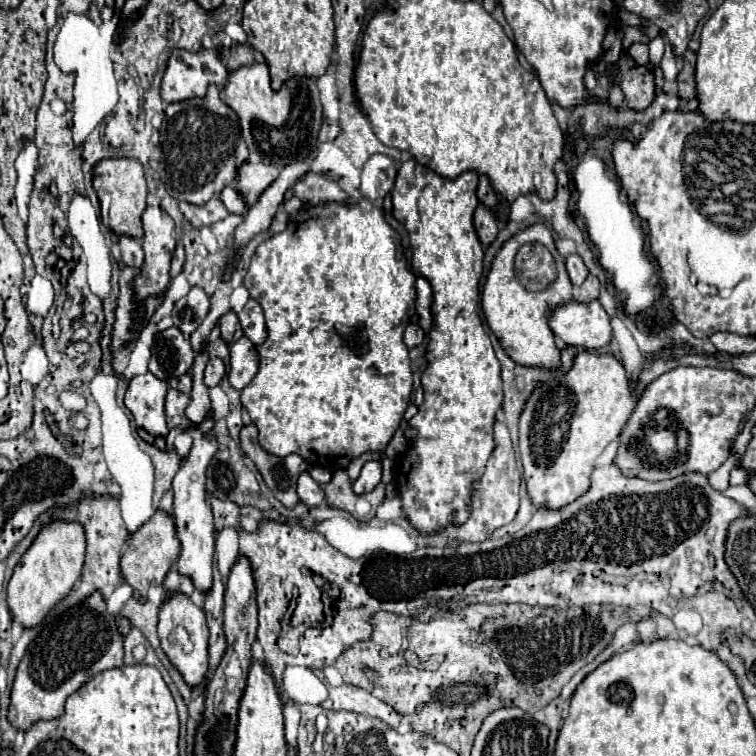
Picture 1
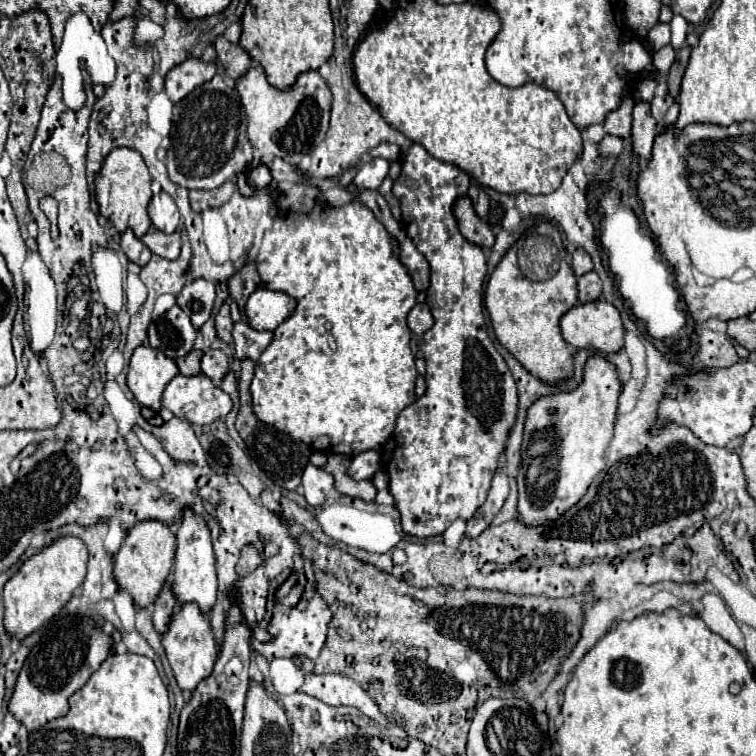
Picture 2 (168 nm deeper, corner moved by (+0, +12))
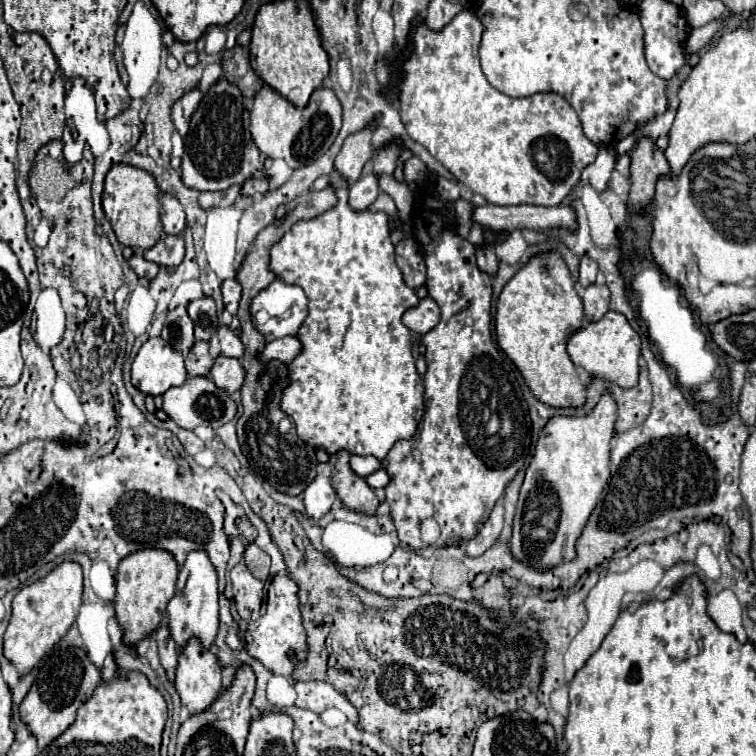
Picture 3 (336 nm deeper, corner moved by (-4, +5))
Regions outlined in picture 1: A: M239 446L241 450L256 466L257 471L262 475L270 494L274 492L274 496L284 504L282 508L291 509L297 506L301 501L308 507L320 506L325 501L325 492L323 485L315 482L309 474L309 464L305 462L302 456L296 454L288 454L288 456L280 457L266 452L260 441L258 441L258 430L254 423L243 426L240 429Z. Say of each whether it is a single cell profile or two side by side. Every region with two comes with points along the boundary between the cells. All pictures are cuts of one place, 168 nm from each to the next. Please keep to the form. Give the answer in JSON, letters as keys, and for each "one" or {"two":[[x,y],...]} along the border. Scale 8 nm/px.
{"A":{"two":[[308,471],[305,470],[296,481],[296,492],[300,500]]}}

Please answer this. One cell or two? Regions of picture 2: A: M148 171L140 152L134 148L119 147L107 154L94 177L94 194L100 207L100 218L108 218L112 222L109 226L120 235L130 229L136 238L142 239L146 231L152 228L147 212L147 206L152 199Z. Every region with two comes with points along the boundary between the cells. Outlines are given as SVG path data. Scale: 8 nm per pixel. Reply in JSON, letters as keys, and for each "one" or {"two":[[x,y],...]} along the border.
{"A":"one"}

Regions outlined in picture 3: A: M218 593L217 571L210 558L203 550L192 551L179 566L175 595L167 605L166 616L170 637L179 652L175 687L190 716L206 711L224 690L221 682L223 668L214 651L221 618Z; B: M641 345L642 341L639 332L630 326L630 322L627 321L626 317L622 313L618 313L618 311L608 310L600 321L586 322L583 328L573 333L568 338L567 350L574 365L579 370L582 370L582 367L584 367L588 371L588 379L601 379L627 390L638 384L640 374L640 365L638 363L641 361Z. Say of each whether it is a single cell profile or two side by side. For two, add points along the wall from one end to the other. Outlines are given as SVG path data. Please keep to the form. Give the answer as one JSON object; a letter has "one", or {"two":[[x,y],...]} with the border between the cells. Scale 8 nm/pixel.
{"A":{"two":[[213,649],[205,648],[195,638],[192,638],[179,652]]},"B":"one"}

